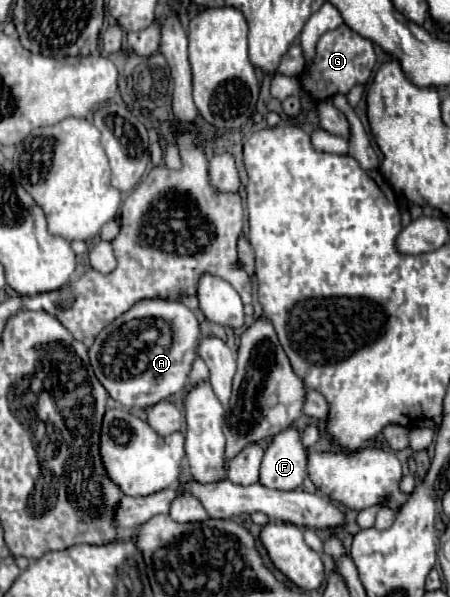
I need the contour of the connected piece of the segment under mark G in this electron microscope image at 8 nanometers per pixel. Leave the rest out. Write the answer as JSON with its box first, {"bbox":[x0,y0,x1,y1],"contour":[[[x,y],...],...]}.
{"bbox":[299,25,375,101],"contour":[[[341,25],[321,35],[321,39],[317,41],[317,57],[307,69],[307,73],[303,73],[299,79],[301,79],[301,85],[309,91],[313,101],[323,101],[337,93],[347,95],[349,89],[357,83],[367,83],[373,73],[373,67],[375,67],[373,43],[361,37],[359,33],[351,31],[347,25]]]}

